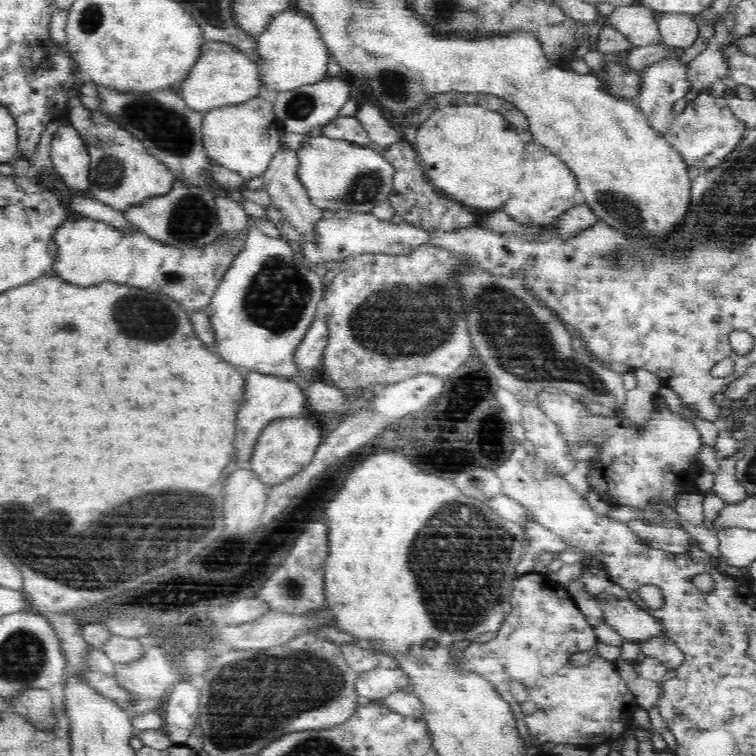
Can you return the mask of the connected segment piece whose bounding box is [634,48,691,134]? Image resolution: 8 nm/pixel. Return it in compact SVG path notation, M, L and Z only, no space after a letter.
M674 49L676 49L676 54L672 54L670 58L664 58L660 62L644 68L641 92L634 102L647 118L649 125L653 127L656 133L660 134L671 125L675 115L674 111L672 111L674 104L691 91L685 75L686 64L677 61L677 58L682 56L682 49Z

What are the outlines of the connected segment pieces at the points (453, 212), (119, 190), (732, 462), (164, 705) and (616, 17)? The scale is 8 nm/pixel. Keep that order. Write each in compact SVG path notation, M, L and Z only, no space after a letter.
M403 139L391 144L387 149L382 150L382 154L390 164L394 165L395 174L392 184L392 192L388 200L395 208L395 214L400 214L404 222L413 225L419 225L425 229L443 229L452 231L458 227L479 226L479 211L473 211L464 207L461 203L456 202L443 193L436 190L428 181L428 177L421 169L414 146Z
M68 94L67 110L70 124L79 132L89 154L87 196L124 213L134 206L144 206L146 200L164 196L172 190L172 172L143 150L142 143L135 136L111 122L99 110L86 109L80 98L73 94Z
M734 456L720 461L718 470L712 474L712 476L714 476L712 488L707 491L720 498L720 501L722 501L726 507L739 504L748 499L748 494L744 486L735 476L737 472L736 462L737 459Z
M182 681L162 699L157 711L166 724L166 734L174 745L185 746L196 728L199 715L198 682Z
M638 3L627 7L616 7L608 16L608 25L622 32L634 47L660 43L657 19L654 11Z

